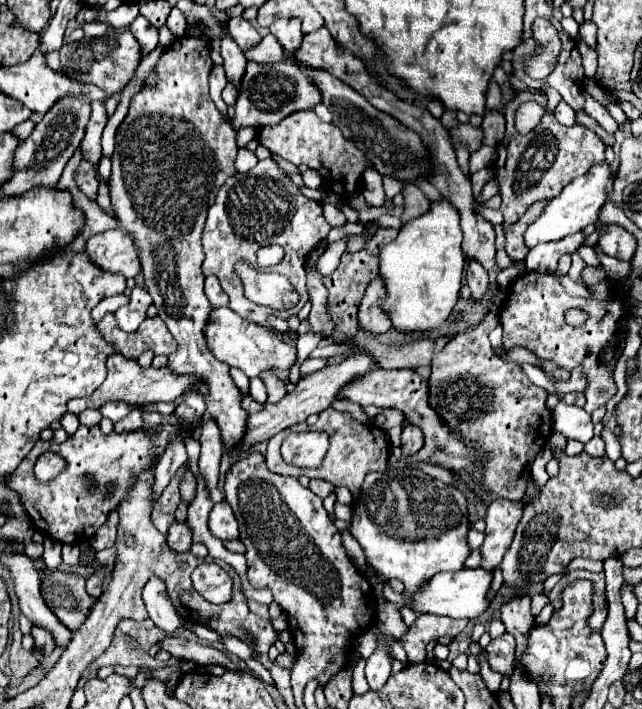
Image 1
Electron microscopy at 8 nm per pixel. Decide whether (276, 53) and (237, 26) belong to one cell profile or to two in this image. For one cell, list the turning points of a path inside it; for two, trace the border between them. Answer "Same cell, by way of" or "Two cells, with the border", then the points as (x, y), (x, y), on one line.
Two cells, with the border (243, 50), (249, 50), (250, 48), (255, 47), (255, 45), (258, 45), (262, 41), (262, 39)

